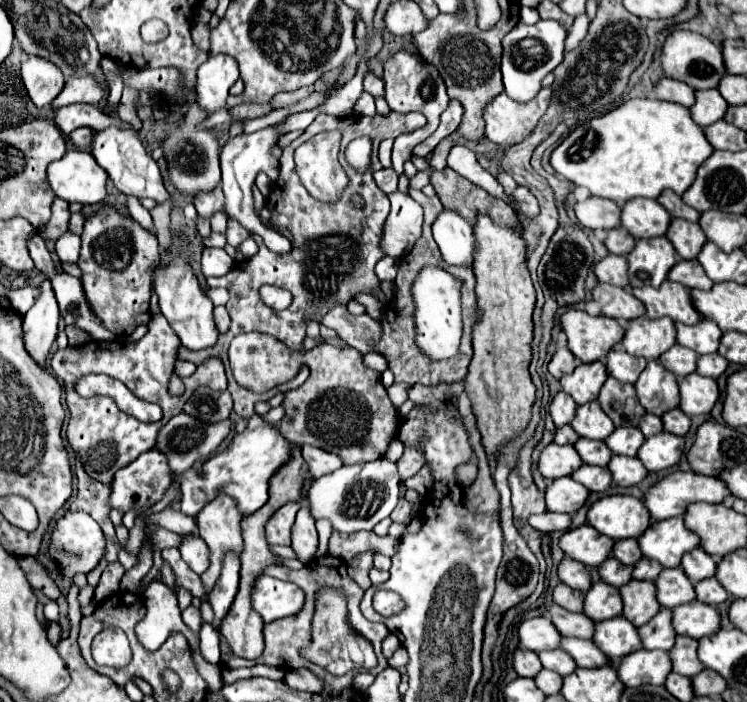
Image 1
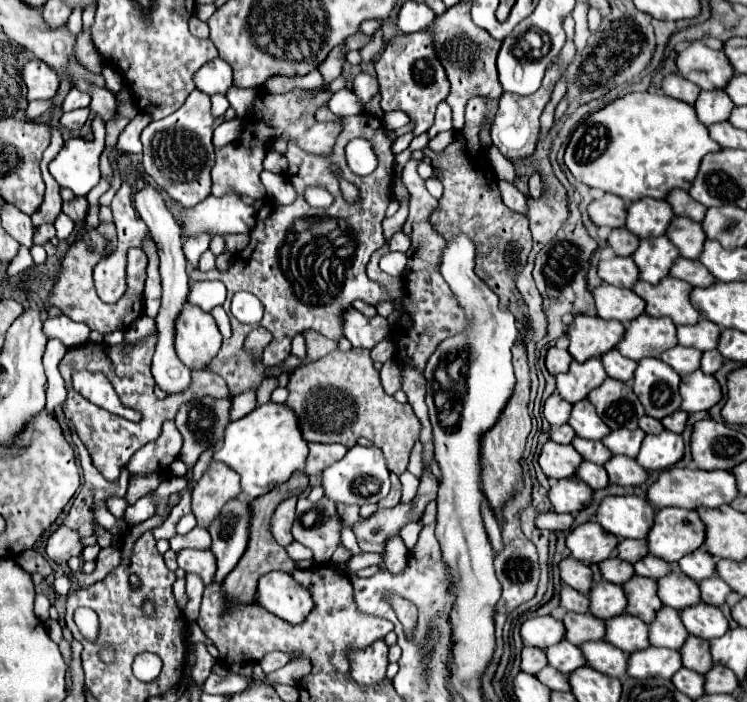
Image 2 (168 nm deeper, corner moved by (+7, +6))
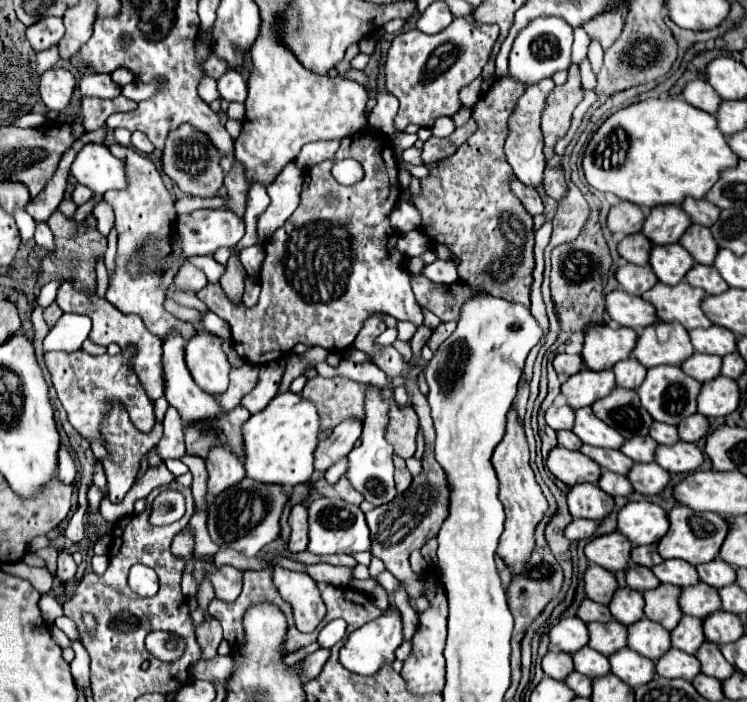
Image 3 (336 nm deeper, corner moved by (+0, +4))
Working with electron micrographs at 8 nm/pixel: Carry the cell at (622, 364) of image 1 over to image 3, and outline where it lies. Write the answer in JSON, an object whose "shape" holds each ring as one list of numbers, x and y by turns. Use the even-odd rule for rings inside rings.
{"shape":[[625,358,613,366,613,372,617,376,617,386,637,390,641,386,641,382,645,380,647,368,641,366,635,358]]}

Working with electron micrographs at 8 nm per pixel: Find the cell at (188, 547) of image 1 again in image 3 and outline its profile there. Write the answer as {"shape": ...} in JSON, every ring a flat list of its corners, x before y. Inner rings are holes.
{"shape":[[219,566,209,570,205,576,211,580,217,598,233,602,241,594,241,570,233,566]]}

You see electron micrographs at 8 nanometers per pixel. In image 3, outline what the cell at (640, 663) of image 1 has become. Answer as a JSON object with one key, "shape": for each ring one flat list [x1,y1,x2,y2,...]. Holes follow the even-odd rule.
{"shape":[[671,648,665,656,655,662,655,674,663,678,685,678,693,680,699,672,699,660,687,652]]}

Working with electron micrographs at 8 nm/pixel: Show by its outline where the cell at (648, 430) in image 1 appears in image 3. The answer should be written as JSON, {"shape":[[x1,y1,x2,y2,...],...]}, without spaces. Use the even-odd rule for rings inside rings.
{"shape":[[653,422,649,436,657,440,657,444,673,444,679,440,677,436,677,428,669,426,669,424,661,424,661,422]]}

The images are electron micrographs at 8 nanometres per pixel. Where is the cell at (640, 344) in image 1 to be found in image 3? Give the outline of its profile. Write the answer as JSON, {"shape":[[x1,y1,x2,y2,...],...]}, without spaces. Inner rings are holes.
{"shape":[[657,322,647,326,631,352,645,368,659,364,679,366,691,354,693,346,689,342,689,332,679,322]]}

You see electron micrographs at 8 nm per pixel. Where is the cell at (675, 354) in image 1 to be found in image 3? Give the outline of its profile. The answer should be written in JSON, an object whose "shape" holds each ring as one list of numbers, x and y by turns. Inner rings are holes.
{"shape":[[695,352,687,360,683,360,679,368,691,378,695,378,699,382,707,382,707,380,713,380,715,376,719,376,721,358,719,356,711,356,711,354]]}

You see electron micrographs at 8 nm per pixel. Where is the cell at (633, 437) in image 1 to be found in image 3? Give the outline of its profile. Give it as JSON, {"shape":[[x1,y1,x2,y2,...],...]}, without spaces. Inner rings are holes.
{"shape":[[633,436,619,448,633,462,653,462,657,442,651,436]]}

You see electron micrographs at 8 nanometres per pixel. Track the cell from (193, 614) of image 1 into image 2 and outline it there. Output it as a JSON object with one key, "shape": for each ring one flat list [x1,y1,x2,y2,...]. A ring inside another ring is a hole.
{"shape":[[178,578,174,582,174,598,176,598,178,608,182,610,186,606,186,602,188,602,188,596,186,596,186,580,184,578]]}

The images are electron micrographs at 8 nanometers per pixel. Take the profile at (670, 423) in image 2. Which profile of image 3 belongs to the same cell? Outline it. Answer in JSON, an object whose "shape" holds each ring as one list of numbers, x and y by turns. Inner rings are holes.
{"shape":[[693,414,689,418,683,418,677,424,679,430,679,438,685,442,697,442,699,438,703,438,709,432,709,420,701,414]]}

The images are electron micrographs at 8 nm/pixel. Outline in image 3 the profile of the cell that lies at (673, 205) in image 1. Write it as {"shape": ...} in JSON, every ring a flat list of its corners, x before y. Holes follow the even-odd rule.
{"shape":[[685,198,681,206,689,214,691,222,701,224,701,226,713,226,717,222,717,218,719,218,719,212,721,212,717,206,713,206,711,202,707,202,703,198,701,200]]}

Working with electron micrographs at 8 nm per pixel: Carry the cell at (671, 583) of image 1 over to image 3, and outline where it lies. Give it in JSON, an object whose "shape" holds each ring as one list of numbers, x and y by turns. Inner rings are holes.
{"shape":[[697,582,687,586,679,594,679,606,683,614,705,618,707,614,721,608,721,600,717,598,717,590,705,582]]}

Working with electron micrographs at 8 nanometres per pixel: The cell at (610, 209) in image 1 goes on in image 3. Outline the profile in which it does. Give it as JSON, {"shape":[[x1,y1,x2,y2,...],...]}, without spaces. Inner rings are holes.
{"shape":[[621,200,617,206,613,206,607,214,607,228,611,232,623,232,623,234,635,234,641,230,645,220,643,208,635,206,633,202]]}

